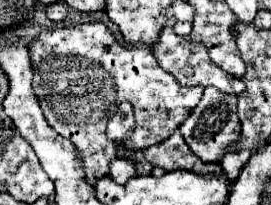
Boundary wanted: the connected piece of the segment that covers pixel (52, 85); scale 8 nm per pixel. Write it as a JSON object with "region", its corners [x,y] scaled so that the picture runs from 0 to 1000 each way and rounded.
{"region":[[[362,98],[236,127],[236,137],[155,137],[148,166],[111,205],[103,244],[111,244],[118,341],[125,341],[118,420],[155,517],[155,546],[170,585],[192,605],[192,624],[221,663],[266,683],[266,702],[288,722],[325,898],[339,907],[354,898],[354,878],[391,859],[399,800],[428,771],[428,702],[391,673],[391,605],[458,488],[472,488],[502,546],[494,644],[480,673],[458,673],[458,712],[472,712],[480,732],[502,732],[502,722],[546,722],[576,693],[613,683],[694,576],[694,556],[708,546],[723,498],[738,498],[753,449],[745,420],[672,429],[642,371],[627,371],[583,322],[554,234],[443,215],[428,176],[399,146],[399,127]]]}

